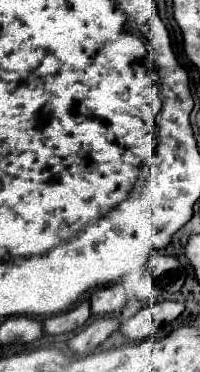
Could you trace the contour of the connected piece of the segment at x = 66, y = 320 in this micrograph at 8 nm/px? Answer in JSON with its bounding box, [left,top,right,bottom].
[43,303,91,335]

